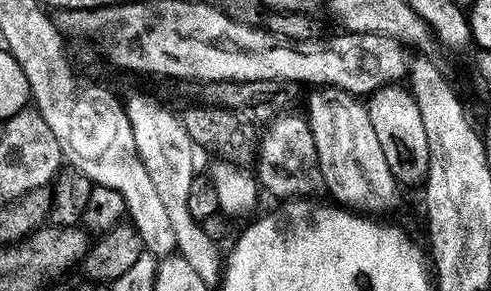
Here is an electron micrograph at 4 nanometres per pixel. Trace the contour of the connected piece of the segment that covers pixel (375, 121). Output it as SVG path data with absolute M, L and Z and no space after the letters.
M387 87L379 89L369 98L368 108L372 121L372 131L376 133L376 139L380 142L380 147L382 147L384 157L388 162L389 170L392 171L393 177L397 179L399 186L405 188L406 186L421 186L430 172L430 148L428 147L428 137L424 132L420 109L416 107L416 99L412 96L409 88Z

